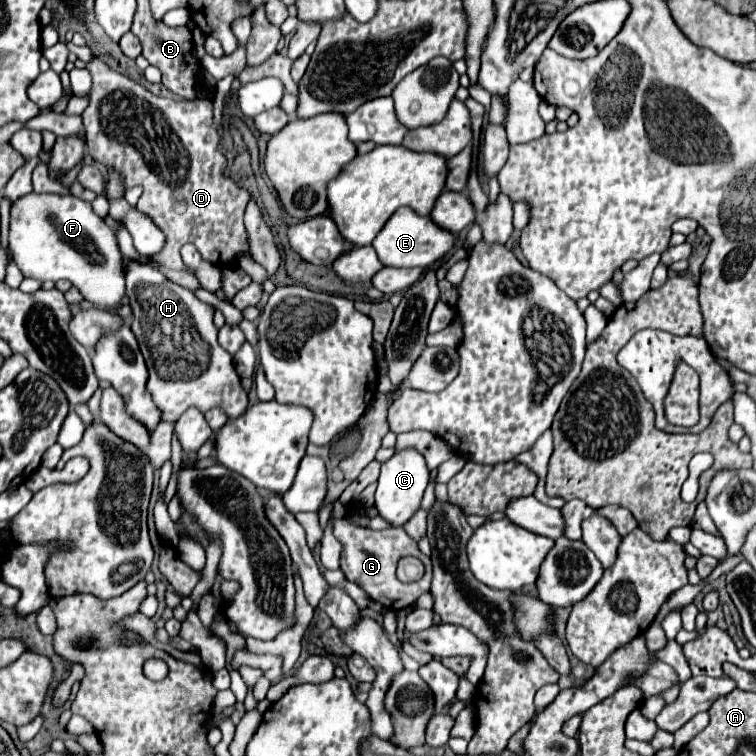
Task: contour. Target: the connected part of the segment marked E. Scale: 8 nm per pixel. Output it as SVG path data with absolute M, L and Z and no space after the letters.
M399 208L389 222L383 226L383 230L375 236L373 248L379 254L379 260L383 266L423 266L429 268L437 260L441 260L445 254L449 254L455 248L457 236L441 226L437 226L429 216L419 216L415 210Z

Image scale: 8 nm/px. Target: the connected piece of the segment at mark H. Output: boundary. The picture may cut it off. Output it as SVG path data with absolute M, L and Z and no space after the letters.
M127 262L127 266L127 296L131 298L133 308L131 330L139 342L141 354L145 356L145 364L149 370L147 392L151 394L155 406L161 412L161 422L177 422L179 416L189 408L197 408L203 414L211 408L221 408L229 416L243 414L243 410L247 408L247 394L241 388L233 358L217 342L217 328L213 326L213 308L201 302L189 288L169 282L161 272L149 266L137 262Z

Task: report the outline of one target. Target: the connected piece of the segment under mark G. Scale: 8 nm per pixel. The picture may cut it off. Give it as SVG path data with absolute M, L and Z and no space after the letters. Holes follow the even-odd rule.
M349 516L331 518L331 524L333 524L333 536L343 544L341 572L345 574L347 580L359 584L369 594L371 600L379 602L387 610L403 610L403 608L413 606L421 594L429 592L431 578L433 578L431 560L423 552L419 552L417 542L403 528L371 530L365 526L355 526ZM401 556L417 556L425 564L425 576L411 584L399 582L395 576L395 568L397 568L397 560Z

